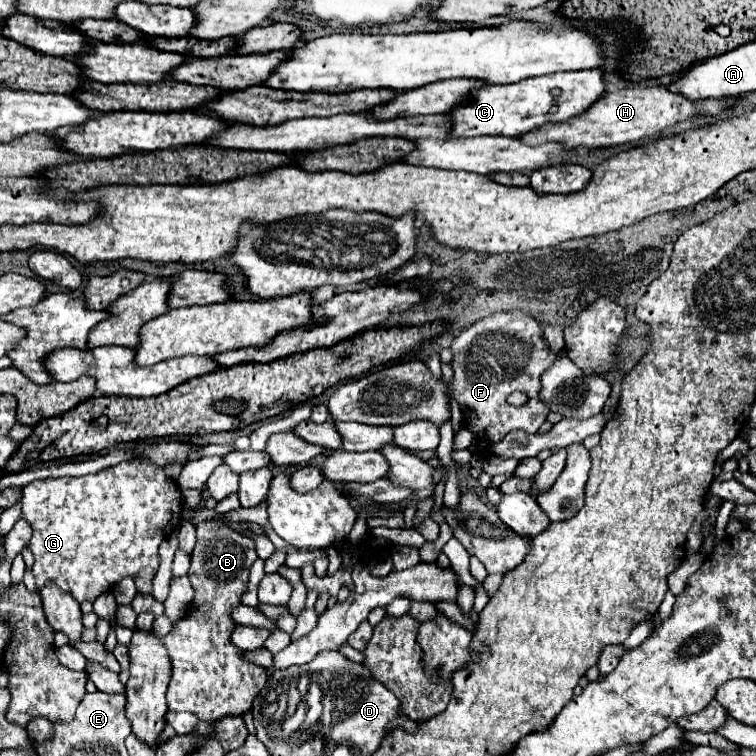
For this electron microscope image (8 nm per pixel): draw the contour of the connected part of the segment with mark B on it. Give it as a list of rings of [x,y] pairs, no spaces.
[[[201,521],[195,527],[197,527],[197,545],[191,553],[191,567],[189,567],[189,579],[193,583],[195,597],[191,601],[187,615],[175,623],[173,631],[167,637],[163,637],[163,643],[173,663],[173,675],[167,689],[167,705],[171,711],[189,711],[197,715],[199,721],[215,723],[229,715],[245,715],[251,709],[253,699],[267,681],[267,671],[259,665],[245,661],[241,657],[243,651],[239,651],[229,639],[231,631],[235,629],[235,623],[231,619],[231,609],[239,605],[239,599],[247,589],[249,569],[257,559],[257,553],[255,553],[255,543],[249,537],[229,529],[227,525],[219,525],[217,521]]]

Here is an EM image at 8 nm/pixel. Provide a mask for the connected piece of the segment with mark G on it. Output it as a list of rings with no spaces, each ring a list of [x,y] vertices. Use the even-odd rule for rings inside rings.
[[[121,461],[115,467],[101,469],[95,475],[43,479],[23,487],[21,517],[31,525],[33,535],[27,543],[35,557],[37,587],[55,583],[73,595],[75,601],[95,601],[101,593],[111,591],[123,577],[133,577],[139,595],[153,593],[153,577],[159,567],[159,545],[181,523],[181,491],[177,483],[153,463]]]

